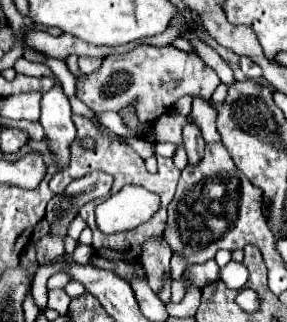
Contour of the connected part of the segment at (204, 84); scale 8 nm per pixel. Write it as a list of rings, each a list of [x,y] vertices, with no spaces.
[[[136,46],[134,50],[118,56],[108,56],[102,68],[78,82],[78,98],[96,114],[120,112],[128,104],[138,104],[140,122],[156,122],[166,114],[180,96],[202,96],[210,100],[220,84],[216,72],[202,62],[198,54],[176,50],[174,46]]]

